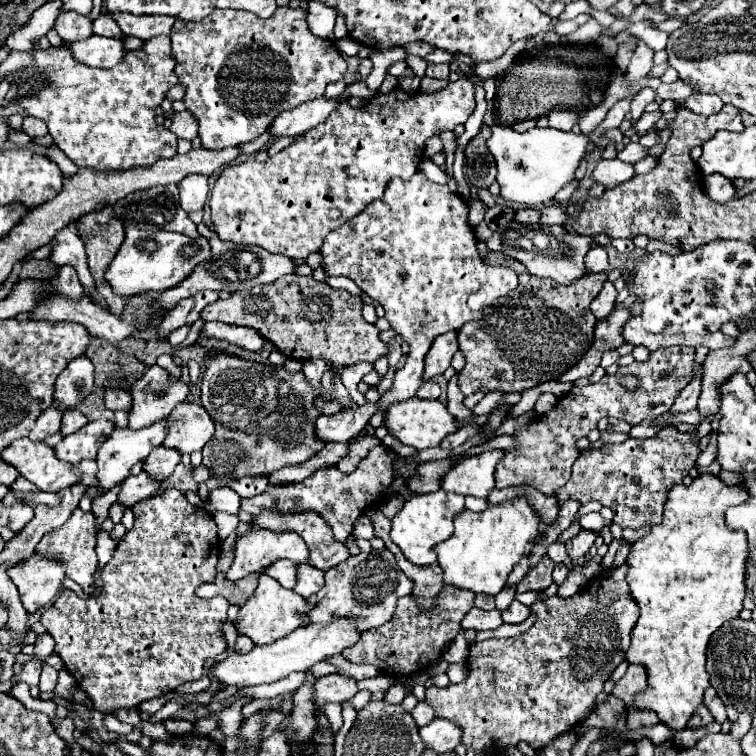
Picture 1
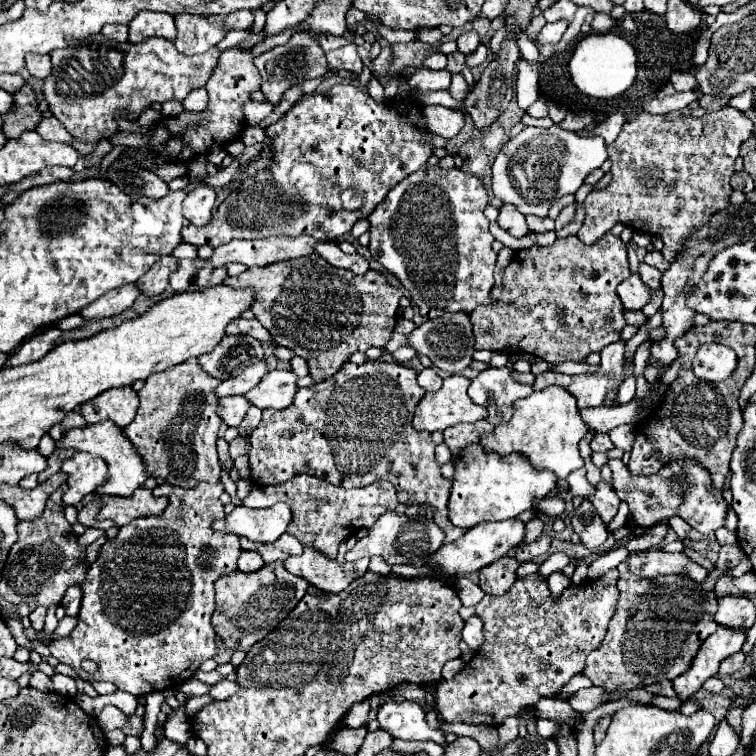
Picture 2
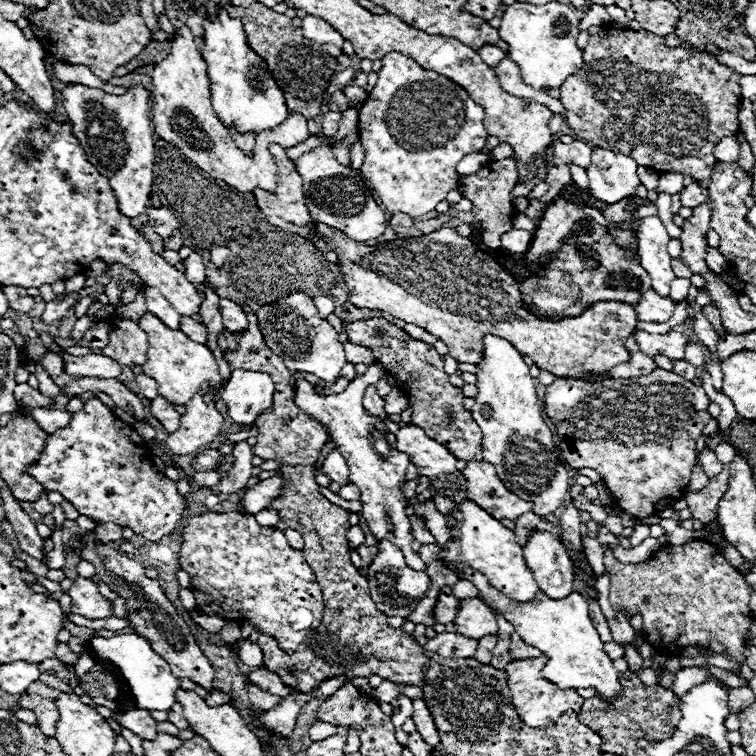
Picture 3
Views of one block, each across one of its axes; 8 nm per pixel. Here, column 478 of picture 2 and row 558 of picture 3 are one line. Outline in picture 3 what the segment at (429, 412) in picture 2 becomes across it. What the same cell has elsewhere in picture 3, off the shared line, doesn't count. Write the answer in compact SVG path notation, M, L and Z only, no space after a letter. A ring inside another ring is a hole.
M378 362L370 364L362 376L356 376L354 380L348 382L344 392L328 394L328 396L314 392L314 386L300 376L294 386L294 400L296 400L298 408L304 408L304 412L308 412L308 416L312 416L314 420L322 422L328 428L330 440L336 442L340 454L346 458L346 464L350 470L348 480L352 484L356 484L362 492L362 498L360 498L362 518L366 520L372 536L376 540L390 540L392 544L396 544L404 552L406 564L410 568L426 570L426 564L420 560L418 552L414 552L414 548L412 548L414 538L410 534L410 522L406 516L404 494L398 488L400 484L404 484L402 476L406 474L406 466L410 464L410 458L396 450L396 438L388 430L384 420L380 420L378 416L370 416L362 404L366 388L370 384L376 384L384 374L386 372ZM386 514L390 516L390 522L394 524L392 532L388 532Z

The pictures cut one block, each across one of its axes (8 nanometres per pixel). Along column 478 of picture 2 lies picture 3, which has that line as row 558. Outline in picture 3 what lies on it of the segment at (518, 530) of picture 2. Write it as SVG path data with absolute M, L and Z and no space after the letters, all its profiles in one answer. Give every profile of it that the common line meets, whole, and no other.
M536 530L524 546L524 558L536 576L536 584L540 584L550 598L566 598L574 590L572 560L554 534Z

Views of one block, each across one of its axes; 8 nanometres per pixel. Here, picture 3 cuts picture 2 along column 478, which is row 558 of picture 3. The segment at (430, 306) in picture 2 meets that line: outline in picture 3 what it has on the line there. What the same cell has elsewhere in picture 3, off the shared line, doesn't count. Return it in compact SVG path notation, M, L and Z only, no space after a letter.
M206 512L190 518L182 530L182 548L180 548L180 566L184 572L194 576L190 590L196 596L196 608L204 614L216 614L224 620L248 620L260 632L278 640L280 648L286 654L298 650L306 640L308 630L314 630L322 622L324 596L316 582L316 576L310 564L304 560L302 550L292 550L282 530L262 528L254 516L244 518L240 512Z

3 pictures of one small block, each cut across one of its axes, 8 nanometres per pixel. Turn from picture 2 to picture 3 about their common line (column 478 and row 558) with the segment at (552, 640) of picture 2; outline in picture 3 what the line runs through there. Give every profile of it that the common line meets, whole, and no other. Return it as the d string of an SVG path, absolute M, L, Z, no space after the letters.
M692 540L688 544L666 544L652 558L638 564L622 564L610 548L604 550L604 568L610 574L610 604L616 612L628 612L630 616L642 616L642 630L648 644L660 654L680 654L688 646L708 648L710 642L722 644L734 660L744 662L744 636L750 630L754 616L750 610L750 586L744 576L730 566L720 550L704 540Z

